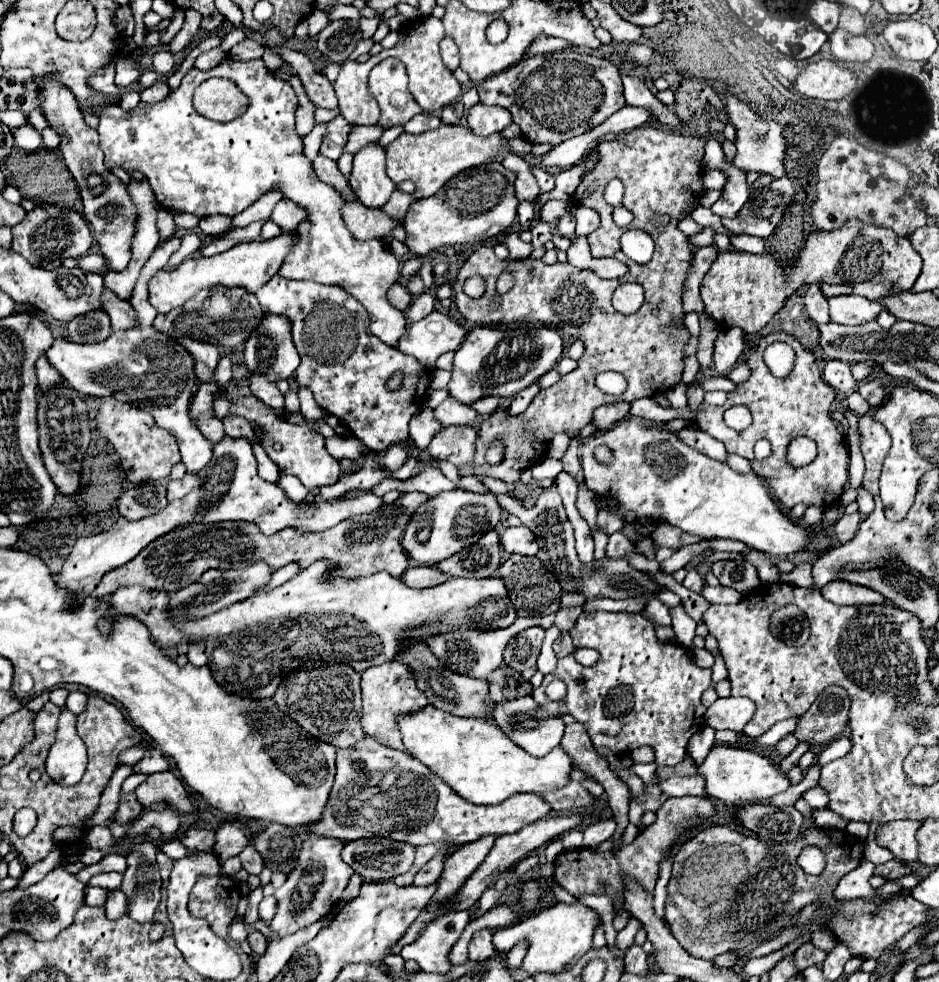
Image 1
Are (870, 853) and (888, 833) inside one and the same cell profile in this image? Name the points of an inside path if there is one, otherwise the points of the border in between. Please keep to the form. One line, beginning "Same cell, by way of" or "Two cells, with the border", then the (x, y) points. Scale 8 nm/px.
Two cells, with the border (879, 825), (876, 841), (879, 843), (879, 846), (883, 846), (883, 848), (893, 852), (895, 859)

